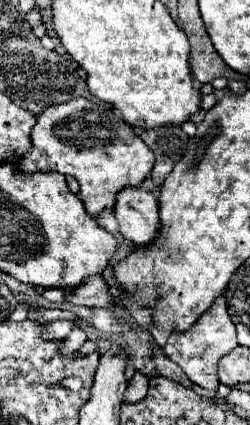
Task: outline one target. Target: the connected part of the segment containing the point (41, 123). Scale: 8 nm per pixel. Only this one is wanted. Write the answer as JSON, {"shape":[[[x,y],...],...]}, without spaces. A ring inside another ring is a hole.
{"shape":[[[76,97],[68,103],[52,105],[38,115],[32,129],[34,149],[22,157],[20,169],[28,175],[36,171],[56,171],[72,175],[80,183],[80,197],[90,217],[114,211],[116,195],[124,187],[140,187],[154,167],[152,151],[142,143],[134,129],[114,109]]]}

